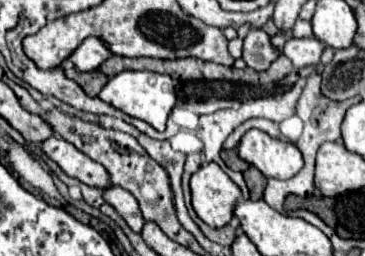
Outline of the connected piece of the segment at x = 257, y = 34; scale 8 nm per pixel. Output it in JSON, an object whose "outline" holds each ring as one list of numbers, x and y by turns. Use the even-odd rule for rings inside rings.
{"outline":[[250,30,250,34,244,40,244,62,248,68,256,72,264,72,270,68,270,64,280,56,282,52,272,46,270,36,264,30]]}

